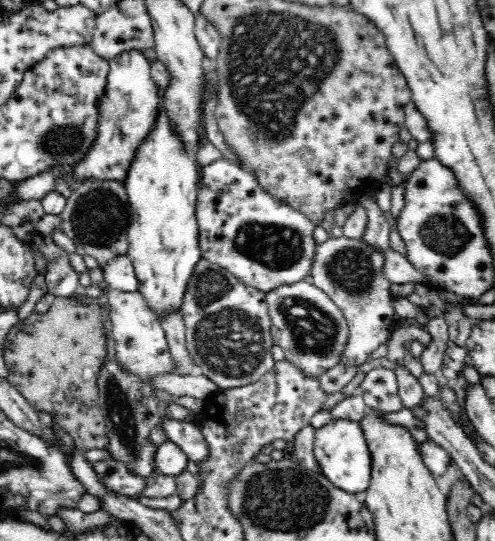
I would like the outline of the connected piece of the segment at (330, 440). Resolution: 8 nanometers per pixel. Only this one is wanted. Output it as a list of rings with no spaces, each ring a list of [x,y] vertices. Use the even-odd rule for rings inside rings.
[[[332,419],[328,424],[315,430],[314,457],[320,473],[336,488],[352,494],[366,491],[370,484],[372,461],[370,451],[364,440],[360,423],[351,420]]]

